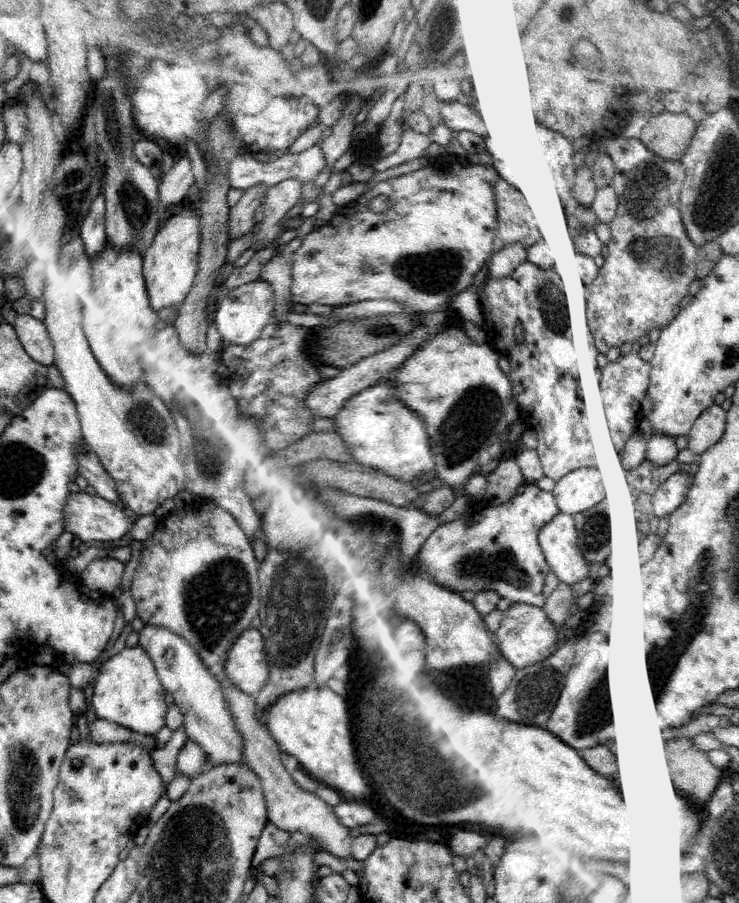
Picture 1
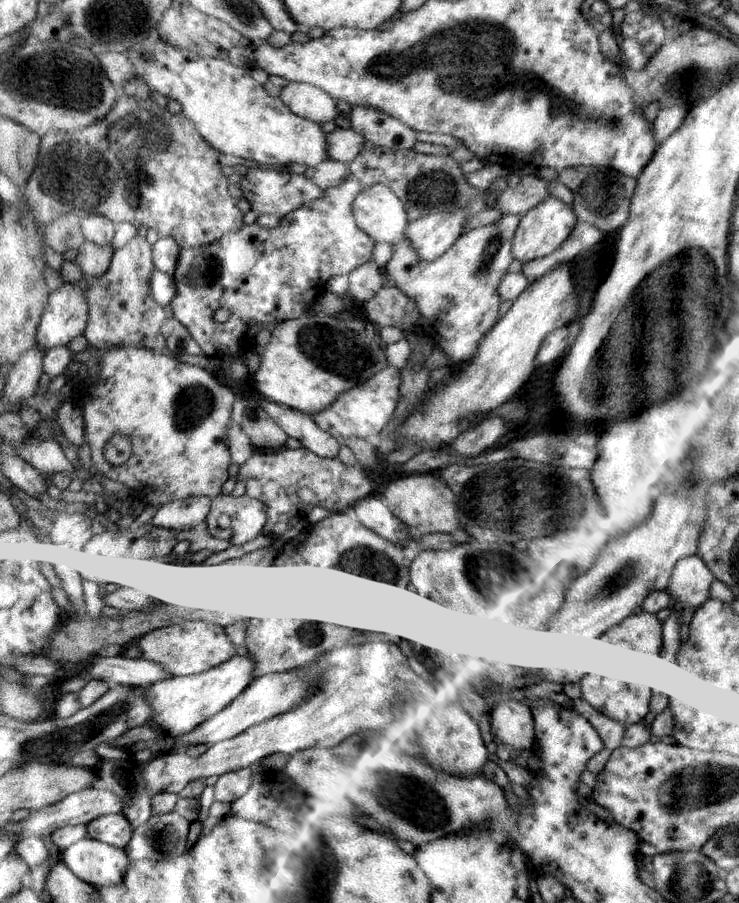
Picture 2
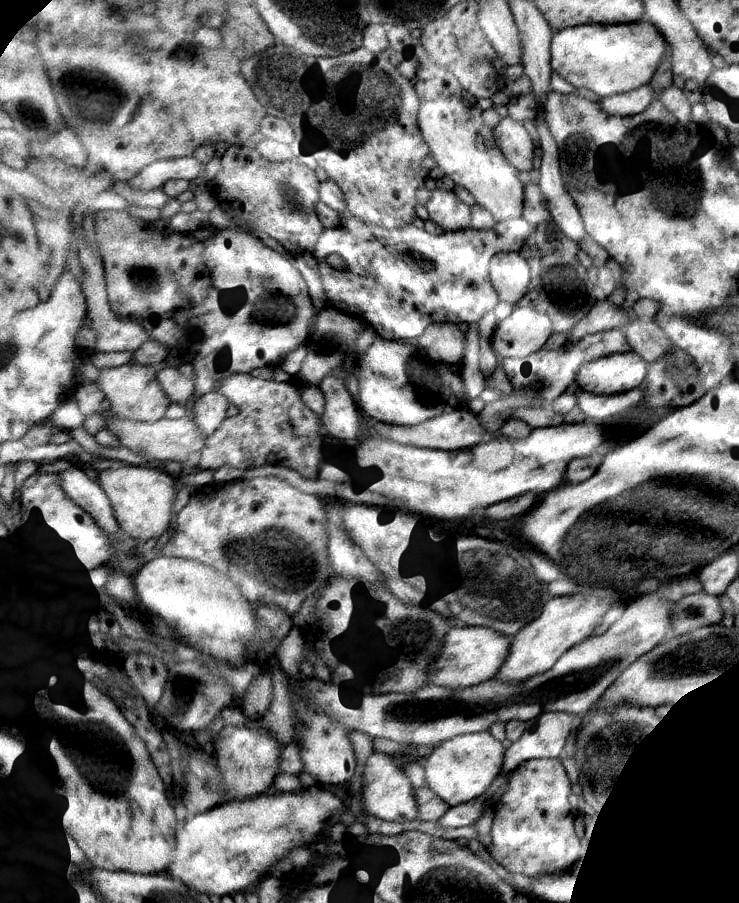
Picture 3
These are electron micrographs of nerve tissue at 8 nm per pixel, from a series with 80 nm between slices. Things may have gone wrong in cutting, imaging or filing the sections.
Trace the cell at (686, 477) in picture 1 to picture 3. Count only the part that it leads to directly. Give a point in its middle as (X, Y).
(565, 215)

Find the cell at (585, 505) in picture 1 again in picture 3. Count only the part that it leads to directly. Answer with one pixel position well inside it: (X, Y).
(511, 276)

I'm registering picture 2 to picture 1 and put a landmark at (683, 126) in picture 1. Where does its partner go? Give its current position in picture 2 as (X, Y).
(3, 141)

